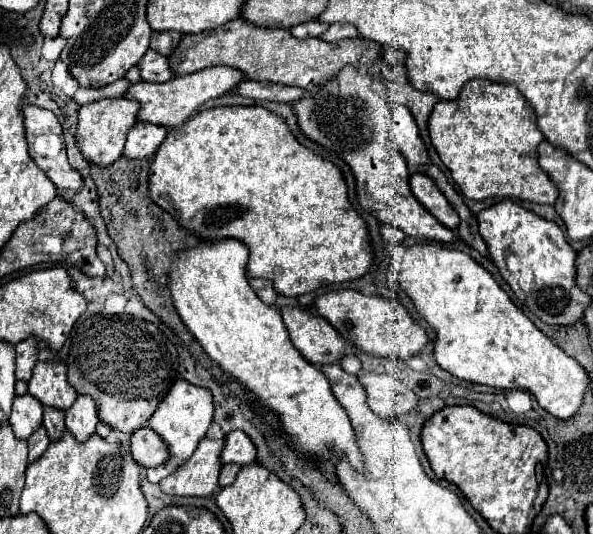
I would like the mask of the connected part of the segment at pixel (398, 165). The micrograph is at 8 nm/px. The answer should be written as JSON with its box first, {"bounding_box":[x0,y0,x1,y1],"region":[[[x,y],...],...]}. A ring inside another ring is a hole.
{"bounding_box":[293,65,455,241],"region":[[[347,65],[339,77],[321,85],[319,91],[315,89],[313,97],[297,101],[293,109],[299,117],[301,131],[325,149],[335,151],[351,167],[357,181],[357,199],[367,213],[375,215],[382,224],[399,227],[419,241],[455,241],[455,233],[441,225],[409,189],[407,161],[401,157],[397,145],[393,145],[393,119],[387,87],[379,79],[365,73],[359,75],[357,69]]]}

